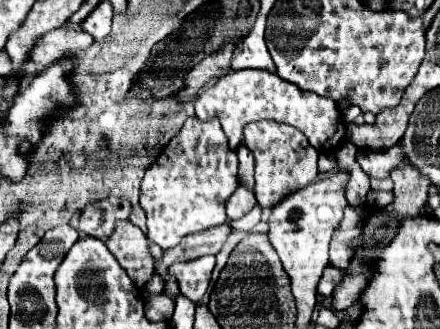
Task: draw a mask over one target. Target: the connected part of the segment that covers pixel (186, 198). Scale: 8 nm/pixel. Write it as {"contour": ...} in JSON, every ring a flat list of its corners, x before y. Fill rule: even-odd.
{"contour":[[190,117,142,179,140,205,148,217,146,237,162,249,170,249,190,233,222,225,226,221,224,205,236,187,238,157,228,147,220,121,210,119,202,123,198,117]]}

